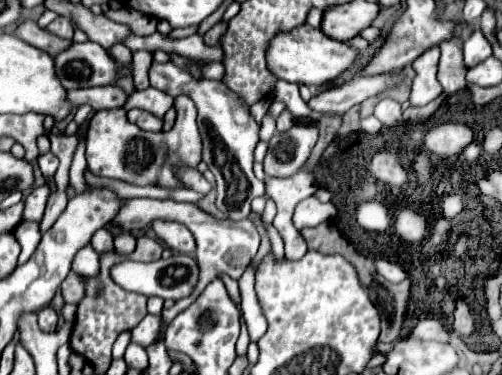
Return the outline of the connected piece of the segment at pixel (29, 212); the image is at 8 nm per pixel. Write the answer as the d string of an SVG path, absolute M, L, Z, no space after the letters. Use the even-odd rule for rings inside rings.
M45 184L43 188L37 188L29 194L29 198L25 200L25 212L23 212L23 220L35 220L39 222L43 218L45 212L45 204L49 198L49 184Z

